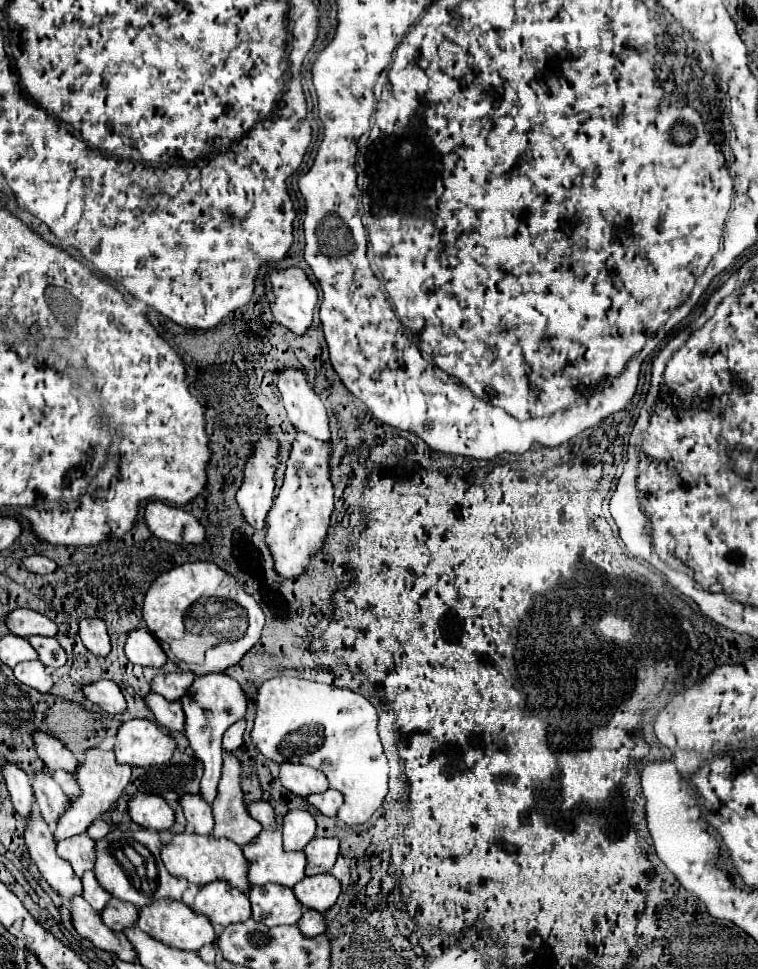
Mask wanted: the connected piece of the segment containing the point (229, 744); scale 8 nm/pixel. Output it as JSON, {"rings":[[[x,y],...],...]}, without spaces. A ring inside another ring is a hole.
{"rings":[[[239,719],[223,733],[223,749],[235,751],[243,743],[243,731],[245,731],[245,719]]]}

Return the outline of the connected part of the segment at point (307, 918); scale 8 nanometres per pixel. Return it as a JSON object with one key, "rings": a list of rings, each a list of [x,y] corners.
{"rings":[[[307,909],[301,917],[301,921],[297,921],[297,927],[301,929],[301,933],[305,933],[305,937],[315,937],[325,933],[327,929],[327,921],[323,917],[323,913],[317,913],[313,909]]]}

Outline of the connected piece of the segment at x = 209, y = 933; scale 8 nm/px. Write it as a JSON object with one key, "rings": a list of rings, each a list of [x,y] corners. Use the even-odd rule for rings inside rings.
{"rings":[[[155,901],[153,905],[147,905],[139,909],[139,921],[137,927],[157,939],[159,943],[173,947],[173,949],[183,949],[183,951],[199,951],[203,945],[215,941],[215,931],[211,921],[205,915],[193,913],[183,901]]]}

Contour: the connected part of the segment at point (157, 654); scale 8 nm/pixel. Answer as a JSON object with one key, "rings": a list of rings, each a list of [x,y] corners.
{"rings":[[[135,629],[129,633],[125,653],[131,663],[141,667],[163,667],[167,663],[167,655],[159,641],[147,629]]]}

